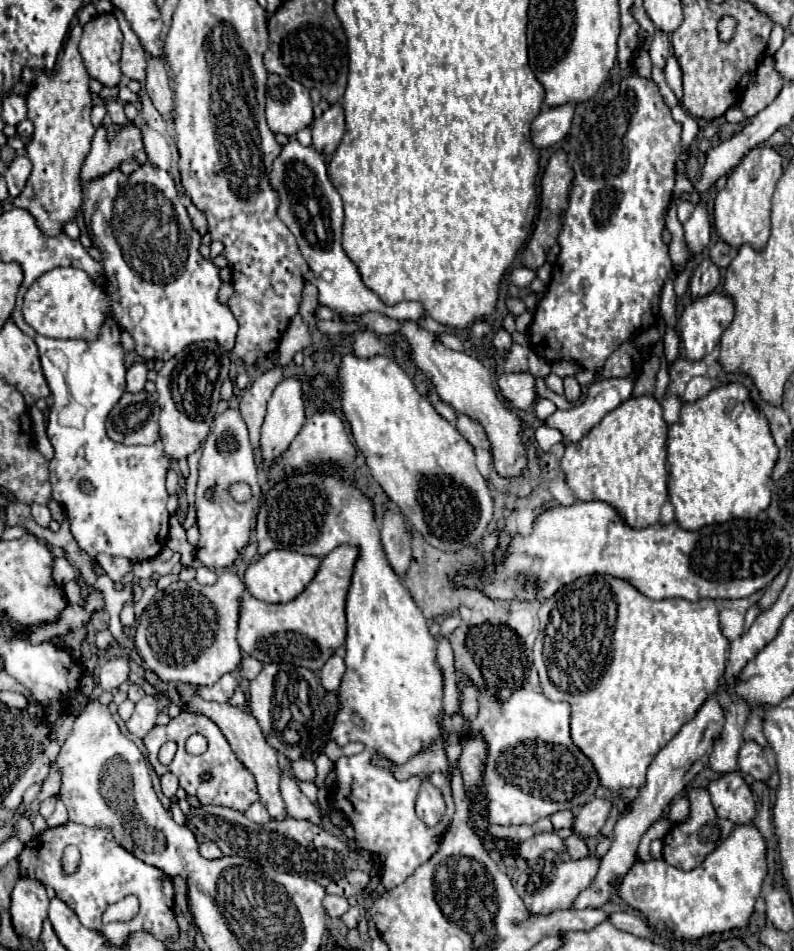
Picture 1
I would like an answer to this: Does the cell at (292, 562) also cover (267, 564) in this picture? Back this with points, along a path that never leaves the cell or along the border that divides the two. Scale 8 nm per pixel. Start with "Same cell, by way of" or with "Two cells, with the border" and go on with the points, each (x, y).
Same cell, by way of (280, 568)

